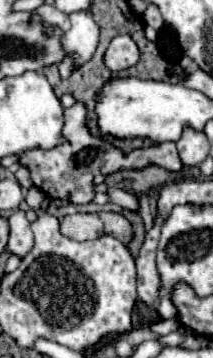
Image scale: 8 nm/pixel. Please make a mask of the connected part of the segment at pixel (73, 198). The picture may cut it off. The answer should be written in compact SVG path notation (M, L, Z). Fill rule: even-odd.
M75 104L71 108L67 108L63 112L65 124L61 130L63 142L53 148L53 150L41 150L41 148L33 148L21 154L19 164L29 168L33 184L45 192L49 198L59 198L65 200L69 204L89 204L93 202L95 196L95 184L93 178L95 174L99 174L101 166L123 166L123 168L145 168L149 164L161 166L165 170L177 172L181 170L181 158L177 154L177 146L175 142L163 142L157 146L149 146L149 148L139 148L133 150L129 154L123 154L119 148L103 142L101 138L93 138L85 126L85 106L83 104Z

